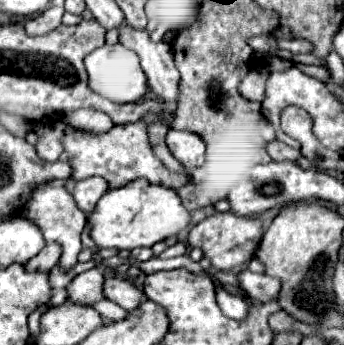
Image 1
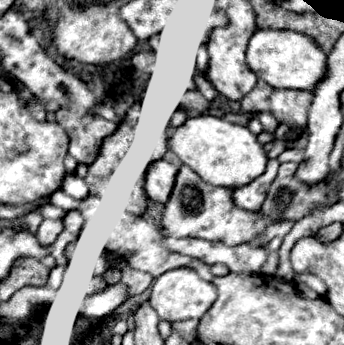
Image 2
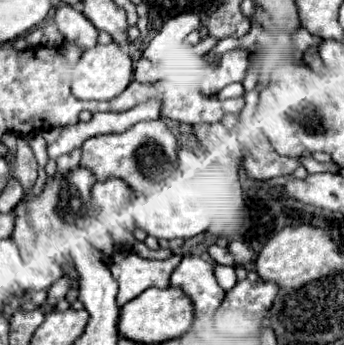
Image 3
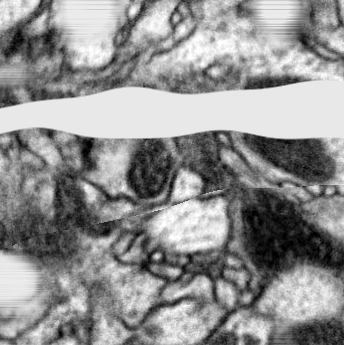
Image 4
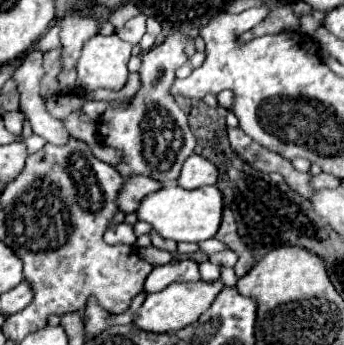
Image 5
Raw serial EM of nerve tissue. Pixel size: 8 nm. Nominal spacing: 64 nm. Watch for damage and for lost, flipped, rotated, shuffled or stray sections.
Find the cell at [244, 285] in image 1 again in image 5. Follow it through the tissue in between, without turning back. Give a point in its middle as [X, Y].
[223, 338]

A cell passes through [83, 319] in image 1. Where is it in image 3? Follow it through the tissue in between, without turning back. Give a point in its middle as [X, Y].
[61, 328]

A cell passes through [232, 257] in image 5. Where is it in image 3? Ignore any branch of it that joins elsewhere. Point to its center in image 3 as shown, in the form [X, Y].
[220, 255]

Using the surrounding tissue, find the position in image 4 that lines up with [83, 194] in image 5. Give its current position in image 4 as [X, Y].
[72, 214]

